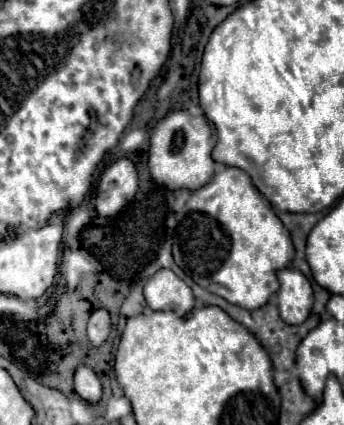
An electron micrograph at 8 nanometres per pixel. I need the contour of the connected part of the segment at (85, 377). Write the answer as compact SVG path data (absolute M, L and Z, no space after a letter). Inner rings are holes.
M80 365L74 373L74 391L88 403L98 403L102 397L102 385L90 367Z

